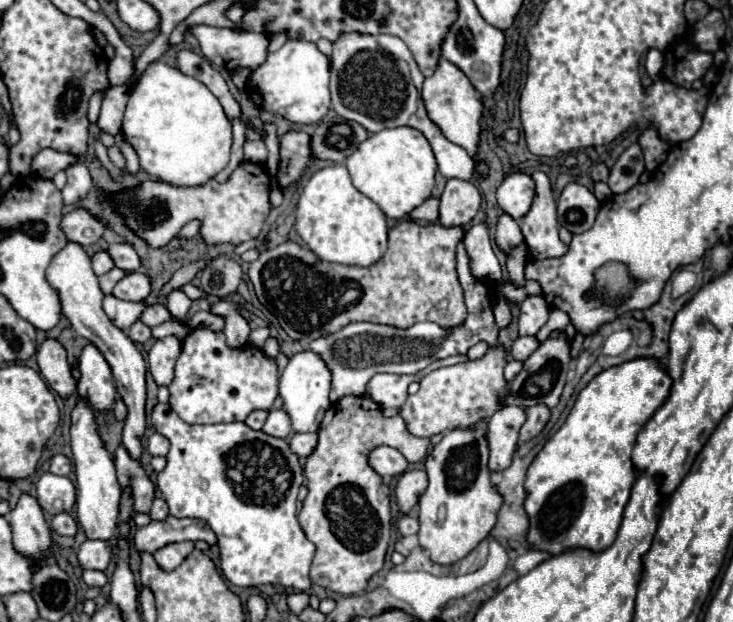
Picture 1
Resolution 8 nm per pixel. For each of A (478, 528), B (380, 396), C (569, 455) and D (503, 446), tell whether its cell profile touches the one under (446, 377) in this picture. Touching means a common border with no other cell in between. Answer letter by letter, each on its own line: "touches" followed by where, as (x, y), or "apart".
A: touches (466, 427)
B: touches (404, 402)
C: apart
D: touches (499, 406)

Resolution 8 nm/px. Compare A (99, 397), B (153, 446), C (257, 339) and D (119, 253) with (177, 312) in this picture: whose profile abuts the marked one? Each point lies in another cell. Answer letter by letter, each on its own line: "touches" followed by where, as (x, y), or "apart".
A: apart
B: apart
C: apart
D: apart

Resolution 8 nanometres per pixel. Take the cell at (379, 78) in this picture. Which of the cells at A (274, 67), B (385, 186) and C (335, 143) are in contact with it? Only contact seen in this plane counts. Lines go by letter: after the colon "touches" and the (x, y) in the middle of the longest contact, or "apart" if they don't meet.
A: touches (328, 88)
B: touches (389, 127)
C: touches (352, 120)

